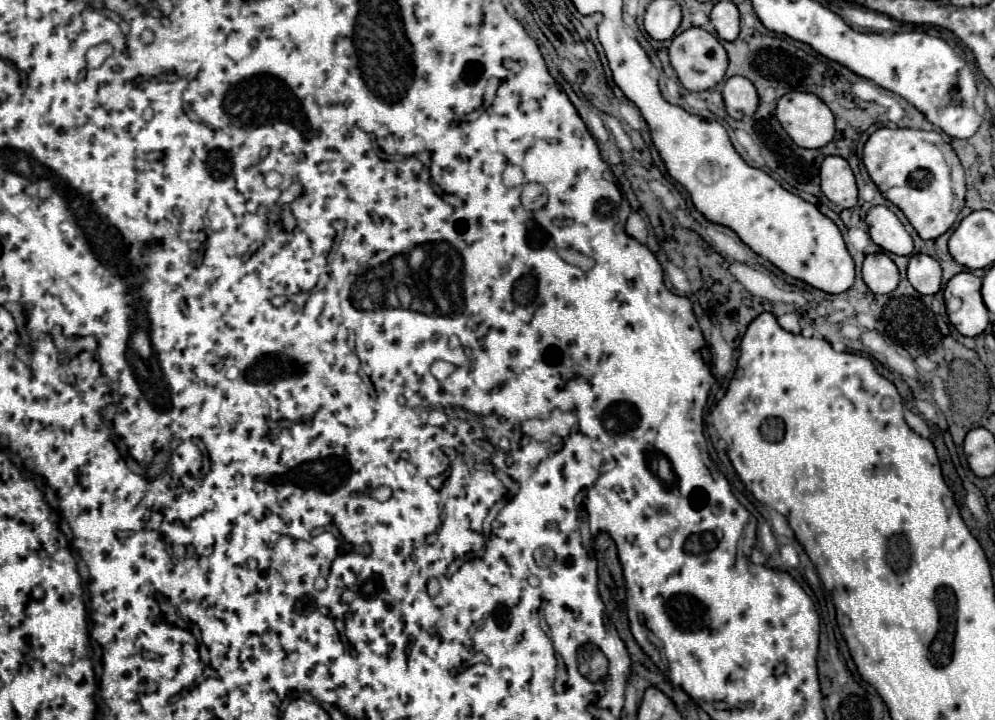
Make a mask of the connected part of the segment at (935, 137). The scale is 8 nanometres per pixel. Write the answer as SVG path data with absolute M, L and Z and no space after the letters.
M880 128L864 146L864 166L882 196L906 214L924 240L944 234L964 208L964 168L952 146L938 132Z

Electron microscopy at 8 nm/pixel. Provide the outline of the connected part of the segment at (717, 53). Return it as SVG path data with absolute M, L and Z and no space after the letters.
M688 28L688 30L680 32L678 36L674 36L668 54L670 54L670 64L676 70L684 88L694 90L694 92L714 88L718 82L722 82L726 68L728 68L728 54L726 54L722 42L714 34L710 34L702 28Z

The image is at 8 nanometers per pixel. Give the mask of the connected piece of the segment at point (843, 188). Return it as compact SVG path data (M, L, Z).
M828 156L820 168L822 192L826 198L842 208L852 208L858 202L856 178L848 162L840 156Z

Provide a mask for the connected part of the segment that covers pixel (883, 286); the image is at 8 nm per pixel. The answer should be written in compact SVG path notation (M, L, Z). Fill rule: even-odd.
M880 252L866 256L862 266L862 278L874 294L890 294L900 282L900 272L896 264L888 258L888 254Z

